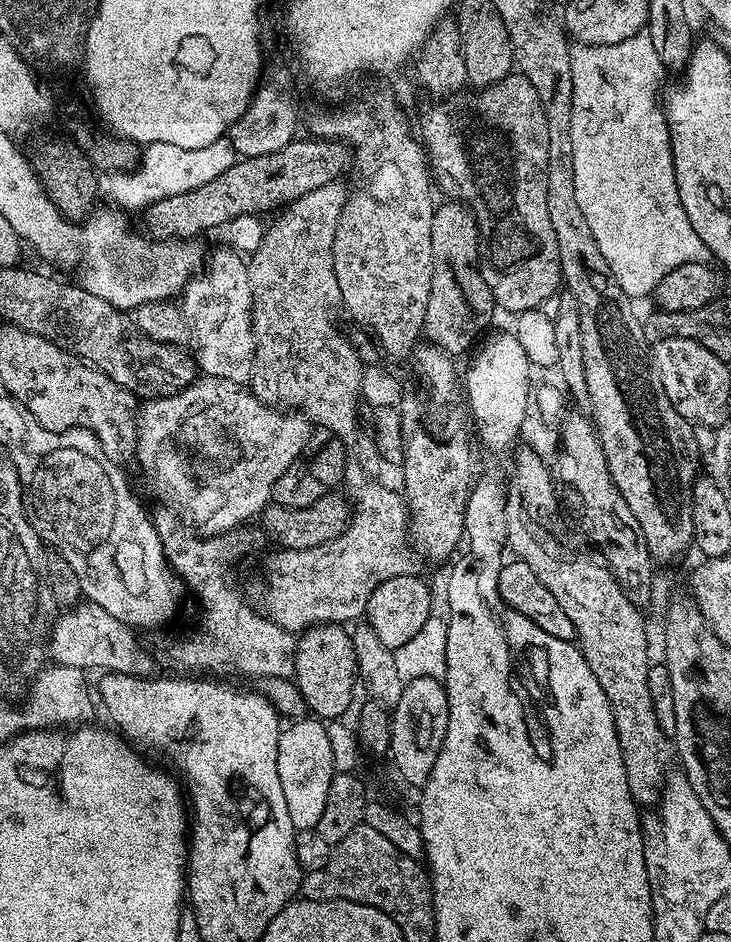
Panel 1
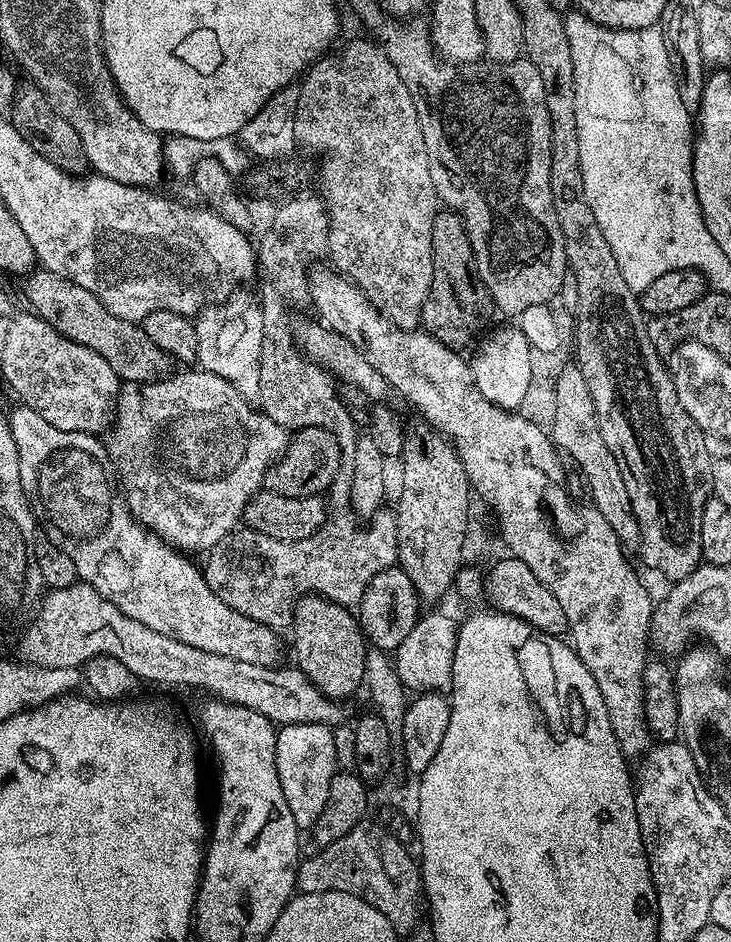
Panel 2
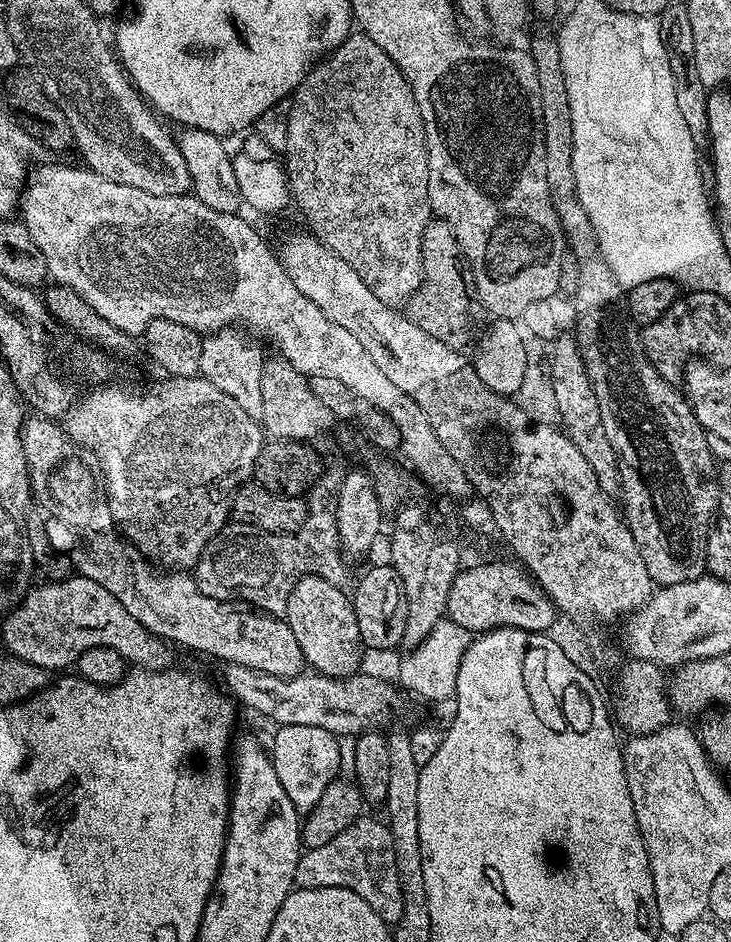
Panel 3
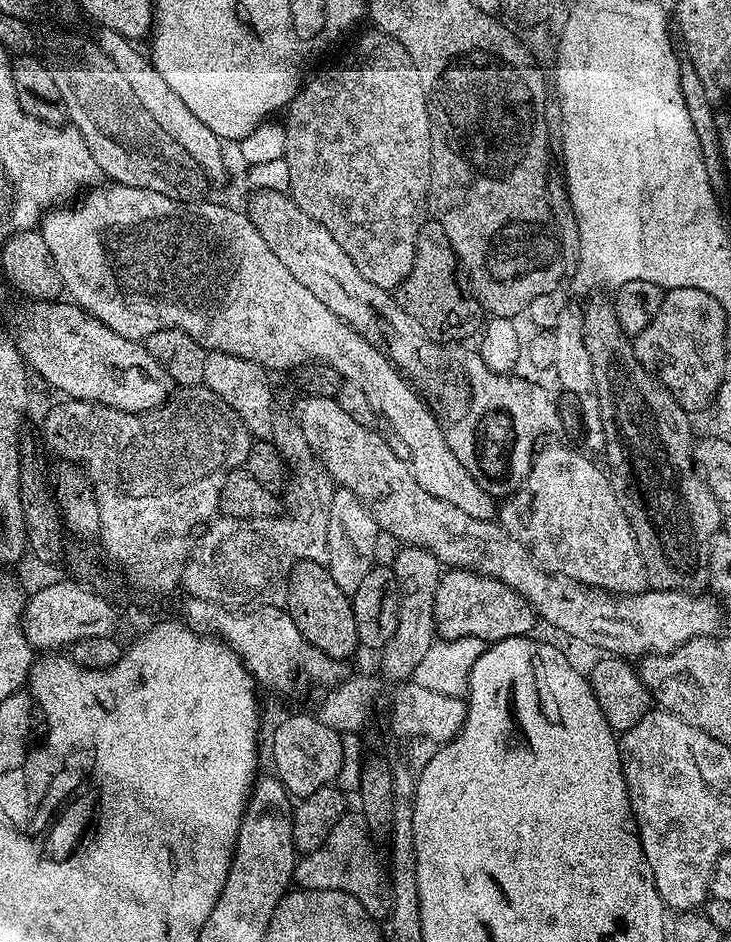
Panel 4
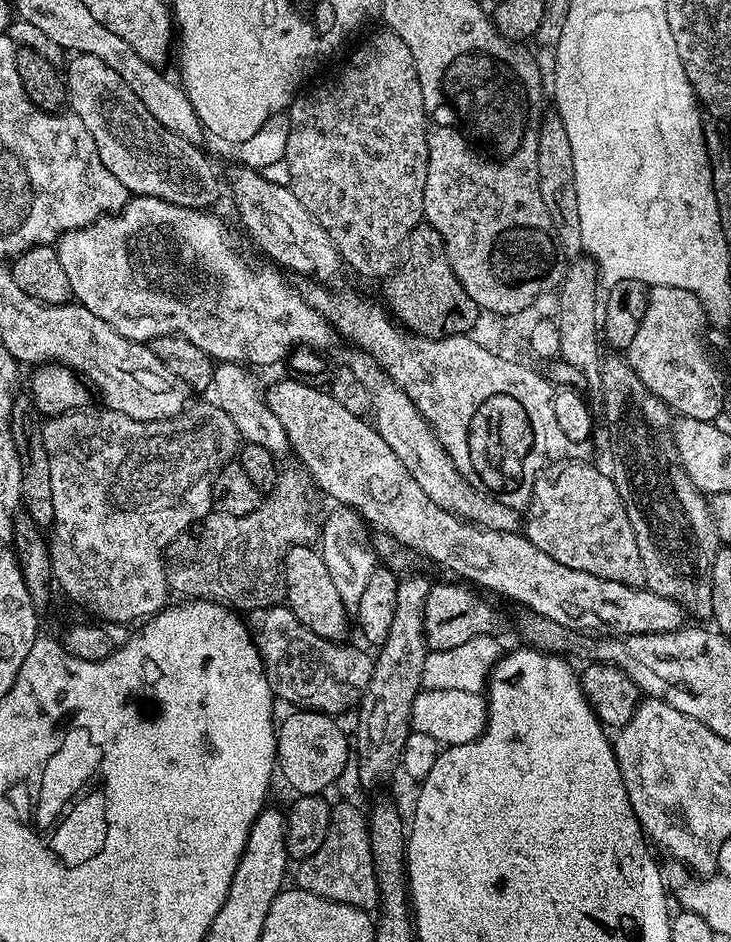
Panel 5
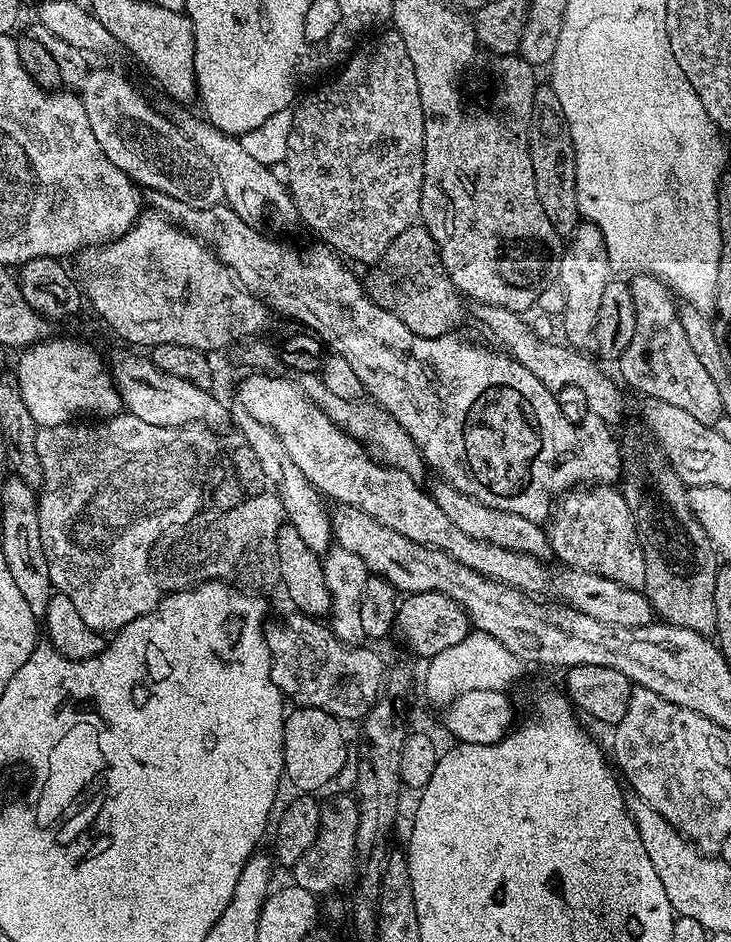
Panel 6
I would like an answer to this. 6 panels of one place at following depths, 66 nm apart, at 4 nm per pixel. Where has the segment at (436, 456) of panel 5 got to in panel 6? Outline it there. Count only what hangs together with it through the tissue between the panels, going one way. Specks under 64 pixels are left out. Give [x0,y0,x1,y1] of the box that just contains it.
[430,482,549,558]

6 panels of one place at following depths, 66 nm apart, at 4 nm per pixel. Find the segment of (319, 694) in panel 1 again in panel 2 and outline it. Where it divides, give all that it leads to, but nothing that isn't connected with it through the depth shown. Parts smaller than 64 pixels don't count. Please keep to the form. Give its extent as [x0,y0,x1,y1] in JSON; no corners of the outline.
[290,596,370,702]

